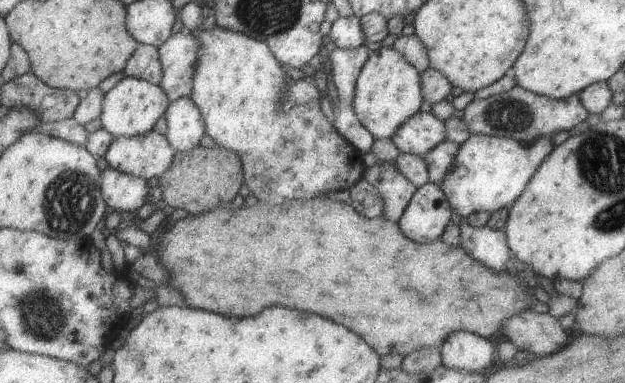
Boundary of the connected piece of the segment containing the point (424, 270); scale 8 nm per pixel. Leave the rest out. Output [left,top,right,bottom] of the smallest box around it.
[159,194,548,357]

